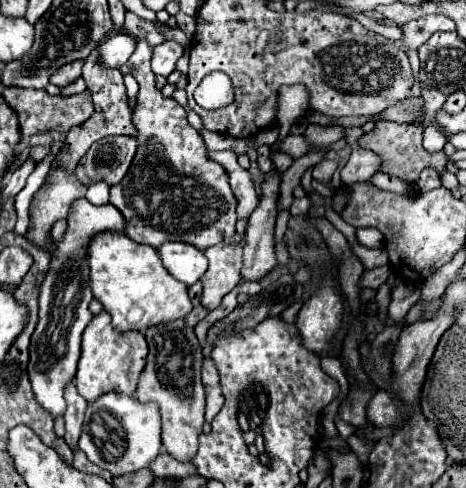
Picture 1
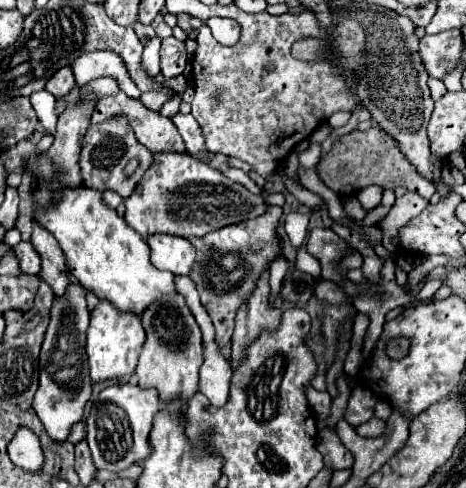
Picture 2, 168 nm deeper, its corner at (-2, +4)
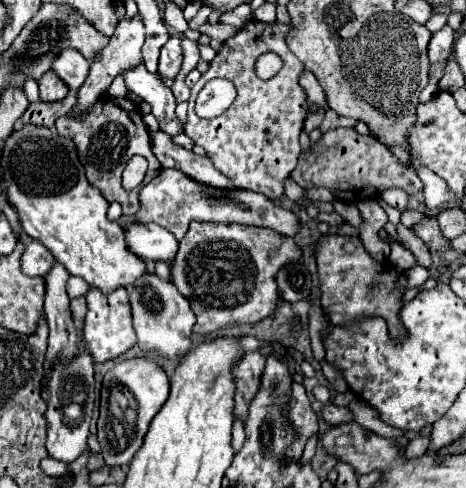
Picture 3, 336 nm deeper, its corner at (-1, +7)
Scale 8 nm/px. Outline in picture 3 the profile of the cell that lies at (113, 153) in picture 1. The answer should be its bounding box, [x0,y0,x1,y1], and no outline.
[55,98,161,216]

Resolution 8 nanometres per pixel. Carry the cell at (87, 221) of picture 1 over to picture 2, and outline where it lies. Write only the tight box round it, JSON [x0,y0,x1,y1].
[34,285,92,443]

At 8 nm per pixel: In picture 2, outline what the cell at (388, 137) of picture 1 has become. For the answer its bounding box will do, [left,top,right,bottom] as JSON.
[316,127,436,199]

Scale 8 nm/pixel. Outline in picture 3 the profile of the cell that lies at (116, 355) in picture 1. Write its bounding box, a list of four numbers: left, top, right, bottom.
[85,288,137,364]

